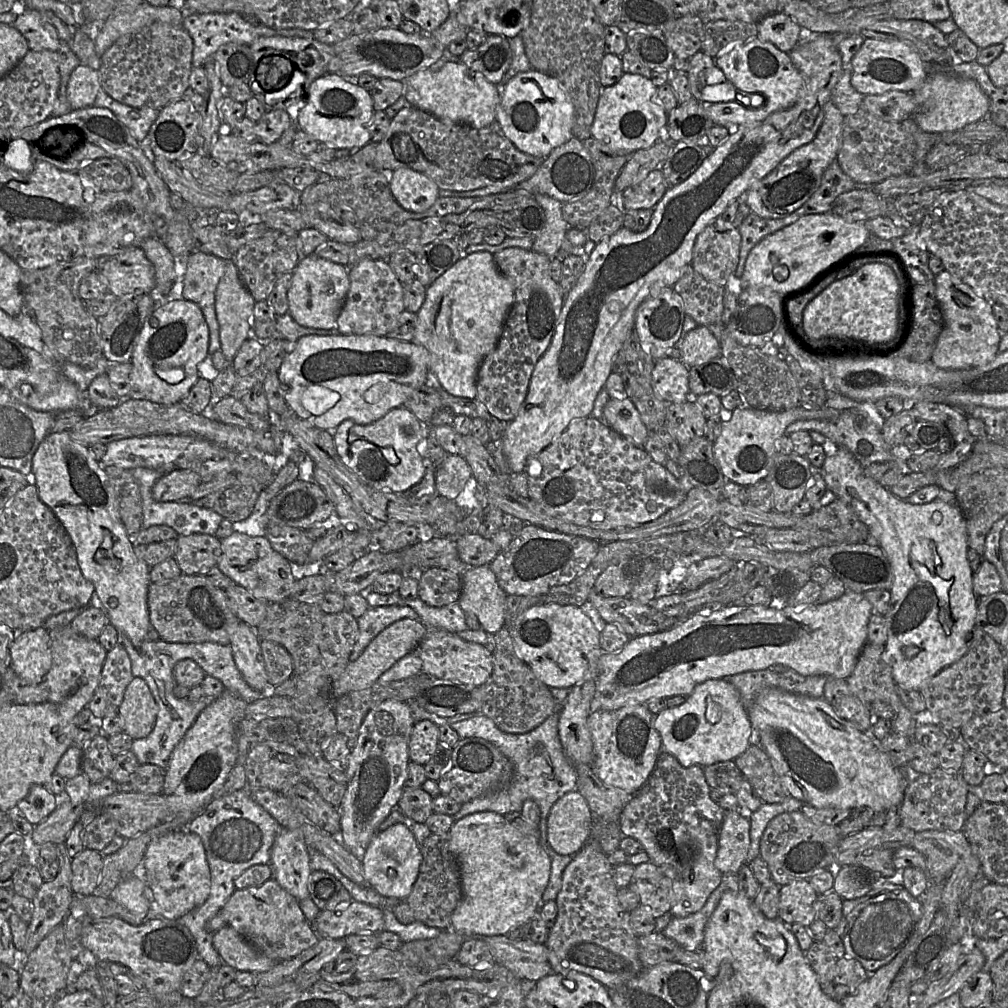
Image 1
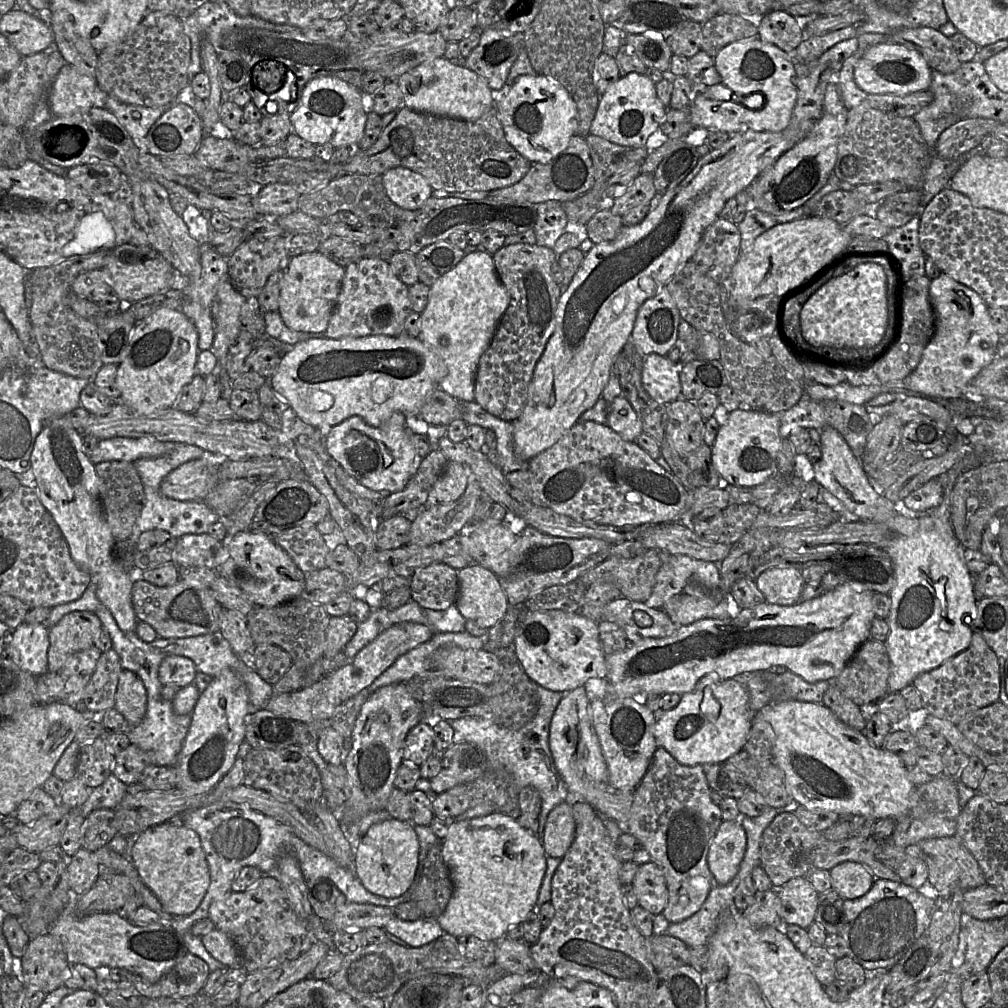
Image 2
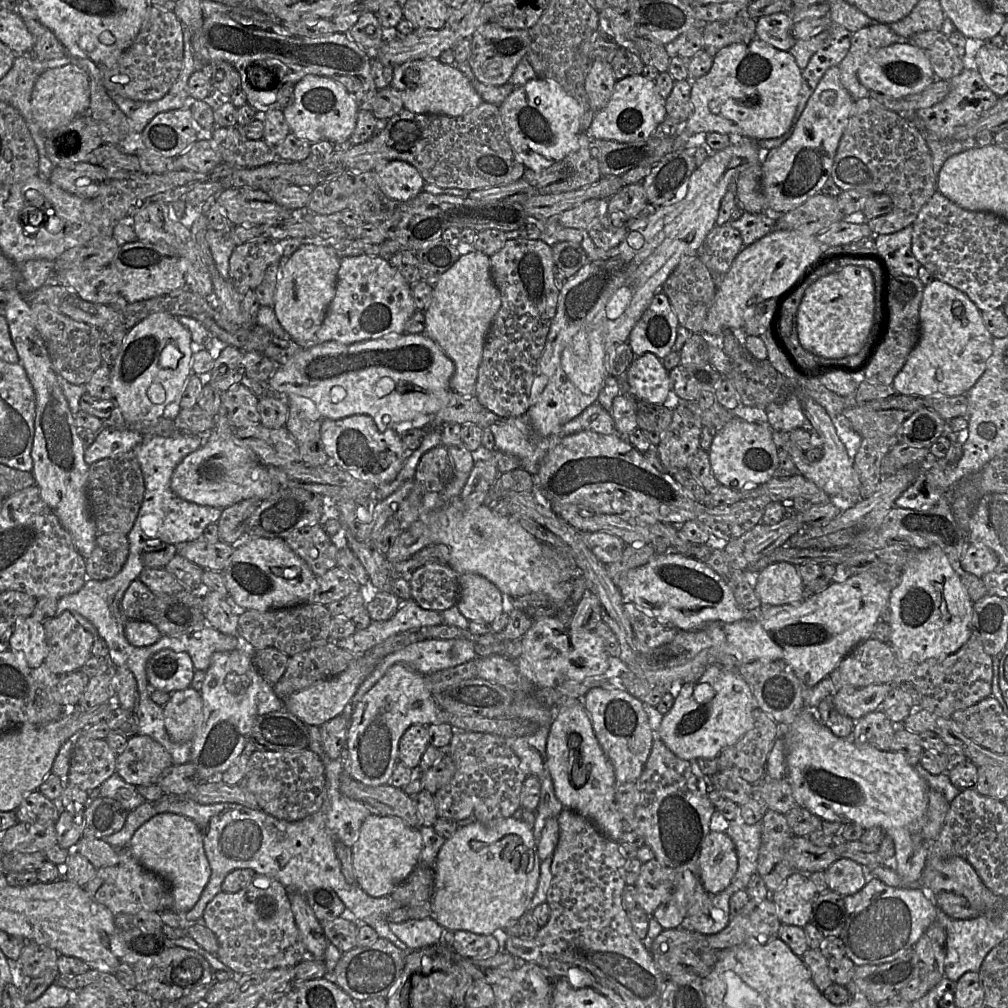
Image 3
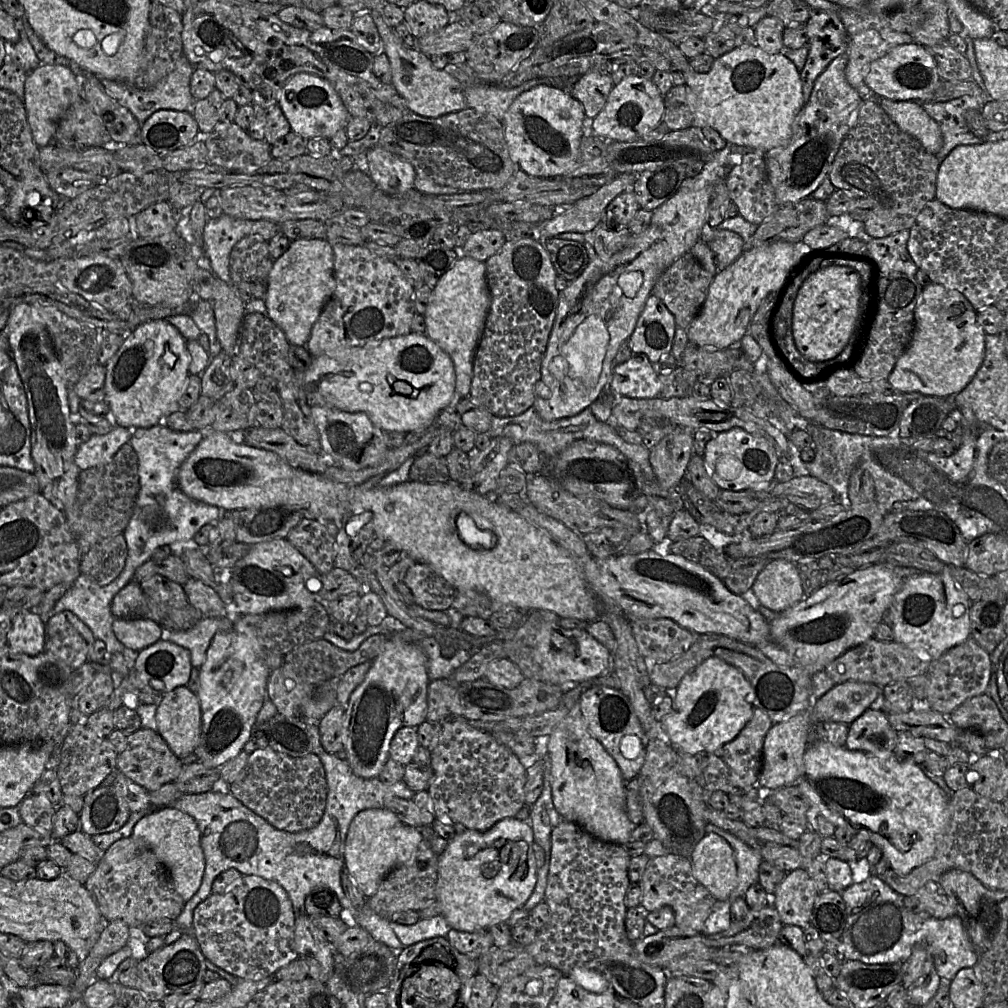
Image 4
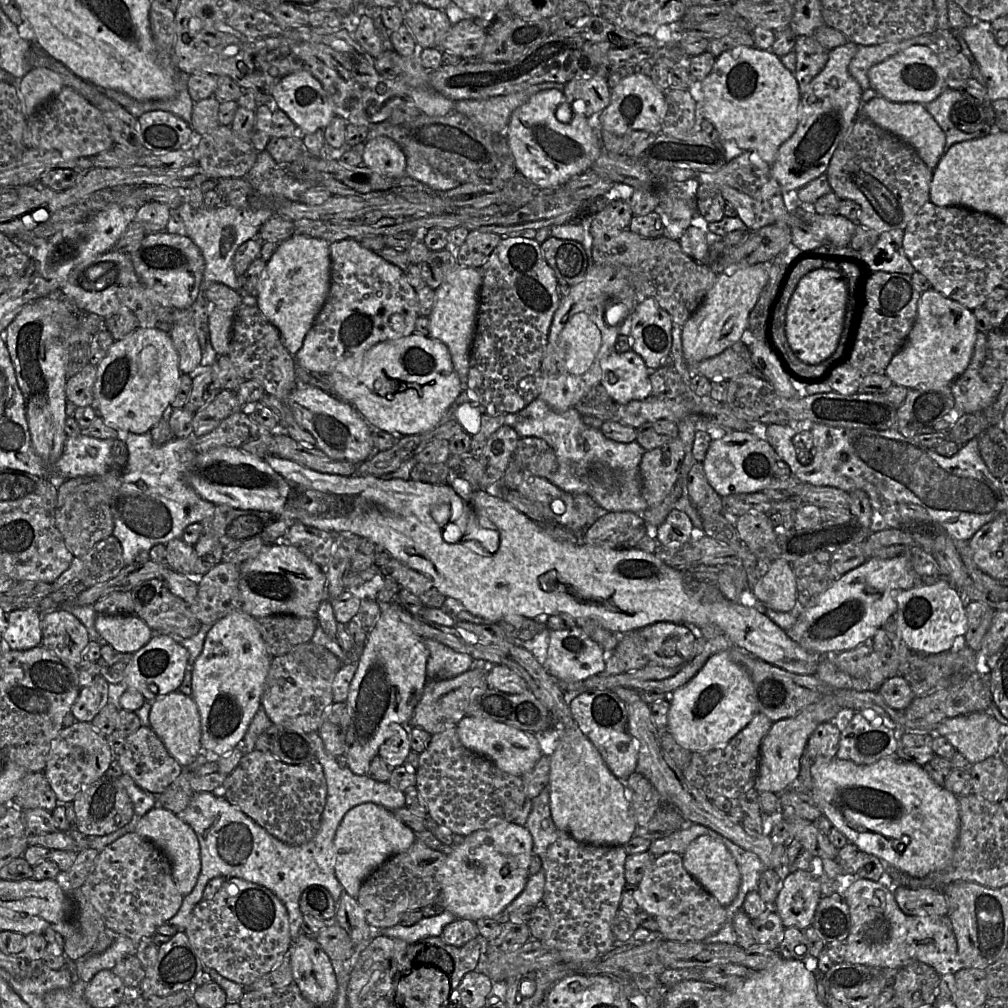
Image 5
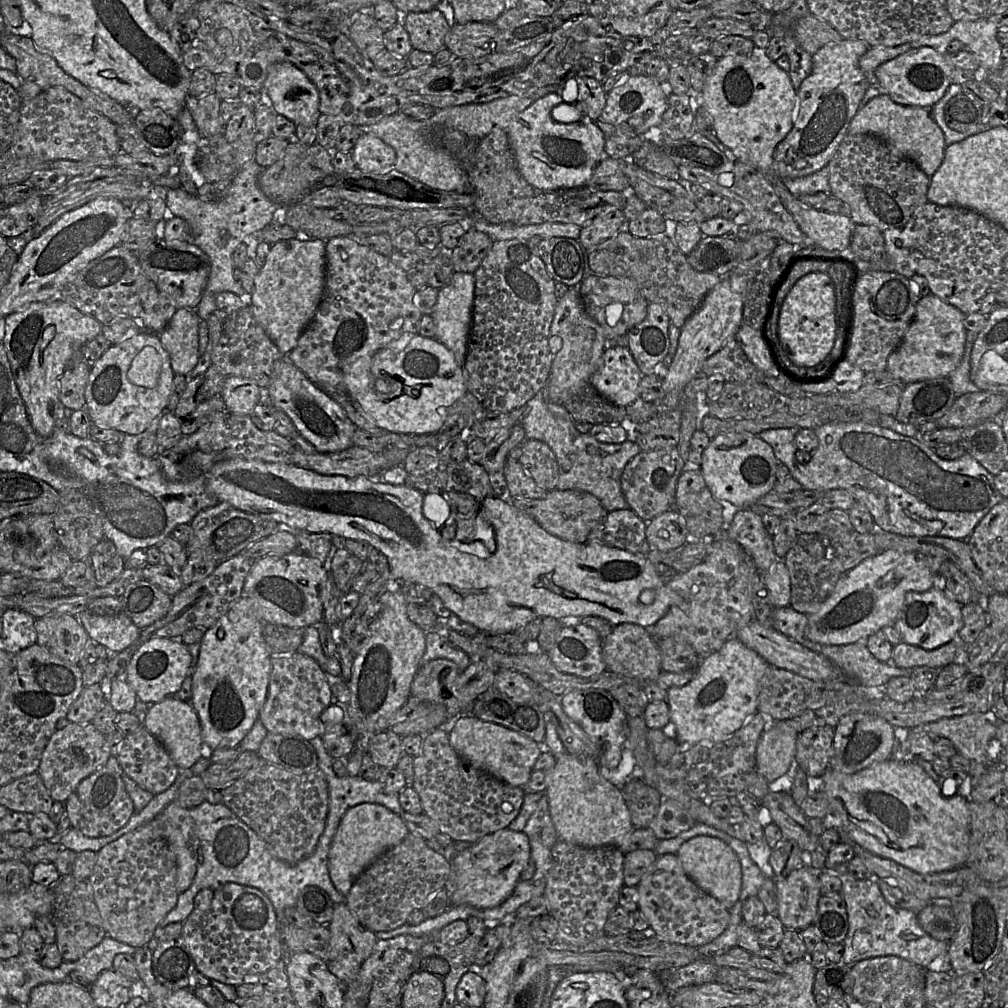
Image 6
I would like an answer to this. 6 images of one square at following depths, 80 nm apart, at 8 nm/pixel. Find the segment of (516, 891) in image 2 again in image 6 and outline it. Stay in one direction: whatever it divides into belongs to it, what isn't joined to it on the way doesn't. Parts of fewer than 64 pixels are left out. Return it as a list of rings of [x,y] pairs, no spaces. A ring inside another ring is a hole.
[[[504,828],[484,836],[451,861],[450,868],[455,872],[451,905],[468,904],[484,909],[501,904],[513,892],[530,856],[529,839],[523,831]]]

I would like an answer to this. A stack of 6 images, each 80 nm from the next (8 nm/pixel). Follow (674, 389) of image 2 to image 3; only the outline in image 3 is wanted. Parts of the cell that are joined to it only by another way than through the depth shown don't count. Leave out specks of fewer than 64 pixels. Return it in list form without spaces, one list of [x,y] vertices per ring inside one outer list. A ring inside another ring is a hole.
[[[652,353],[637,356],[626,371],[628,394],[636,400],[664,404],[672,398],[669,372]]]

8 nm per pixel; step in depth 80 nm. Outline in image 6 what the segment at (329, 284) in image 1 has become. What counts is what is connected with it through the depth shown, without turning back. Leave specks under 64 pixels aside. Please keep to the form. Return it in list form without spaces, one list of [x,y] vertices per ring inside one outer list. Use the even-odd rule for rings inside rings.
[[[298,233],[295,238],[273,244],[263,266],[260,267],[255,277],[253,292],[247,296],[249,305],[257,322],[284,356],[287,356],[296,347],[300,335],[317,312],[324,296],[325,274],[326,241],[303,237]]]

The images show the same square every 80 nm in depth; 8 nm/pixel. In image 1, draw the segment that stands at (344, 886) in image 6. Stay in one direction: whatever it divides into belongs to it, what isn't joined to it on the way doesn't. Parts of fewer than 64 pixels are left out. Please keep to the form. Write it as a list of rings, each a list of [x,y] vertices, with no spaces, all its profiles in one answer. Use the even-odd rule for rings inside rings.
[[[397,823],[372,838],[361,857],[366,883],[382,896],[405,900],[417,879],[422,860],[418,845],[408,823]]]

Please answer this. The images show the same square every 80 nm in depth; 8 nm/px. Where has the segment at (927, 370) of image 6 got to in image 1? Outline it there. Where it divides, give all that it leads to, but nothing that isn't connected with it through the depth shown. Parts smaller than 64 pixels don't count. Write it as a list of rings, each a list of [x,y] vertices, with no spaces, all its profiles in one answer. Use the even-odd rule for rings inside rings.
[[[949,271],[935,276],[935,294],[944,320],[931,361],[939,368],[965,370],[991,362],[999,353],[1001,331],[992,313],[992,303]]]

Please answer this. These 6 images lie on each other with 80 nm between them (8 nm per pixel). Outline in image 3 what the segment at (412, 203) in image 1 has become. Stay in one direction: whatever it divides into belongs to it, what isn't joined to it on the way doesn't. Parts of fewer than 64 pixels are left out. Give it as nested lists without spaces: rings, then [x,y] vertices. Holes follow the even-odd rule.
[[[394,160],[375,169],[383,192],[391,199],[408,201],[423,191],[425,180],[418,170],[407,162]]]

